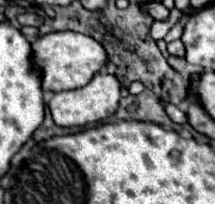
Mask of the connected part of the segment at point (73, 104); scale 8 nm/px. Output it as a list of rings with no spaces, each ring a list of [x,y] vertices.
[[[97,73],[85,87],[55,93],[53,99],[49,101],[49,109],[51,109],[51,115],[59,127],[83,127],[83,125],[97,123],[97,121],[103,121],[103,119],[115,115],[119,97],[121,97],[119,91],[121,91],[121,85],[113,75]]]

